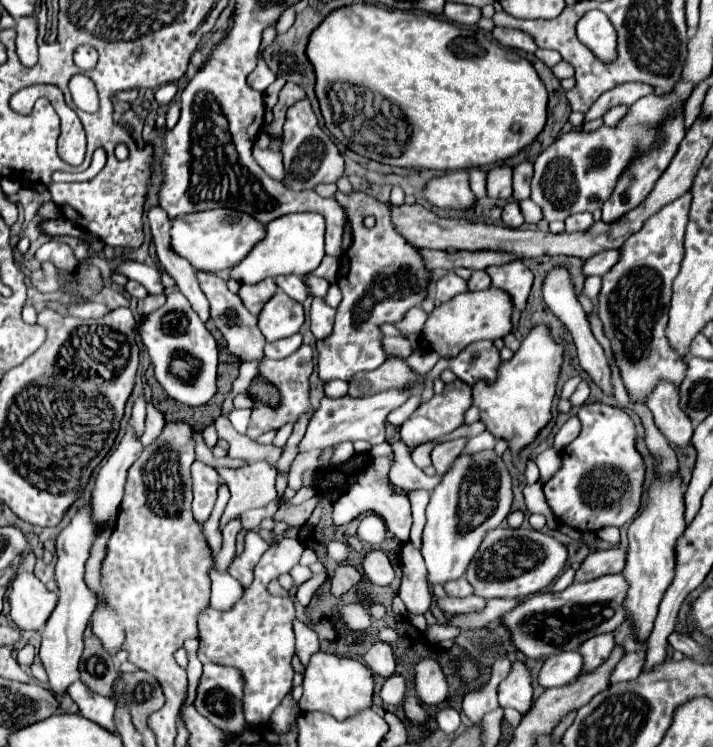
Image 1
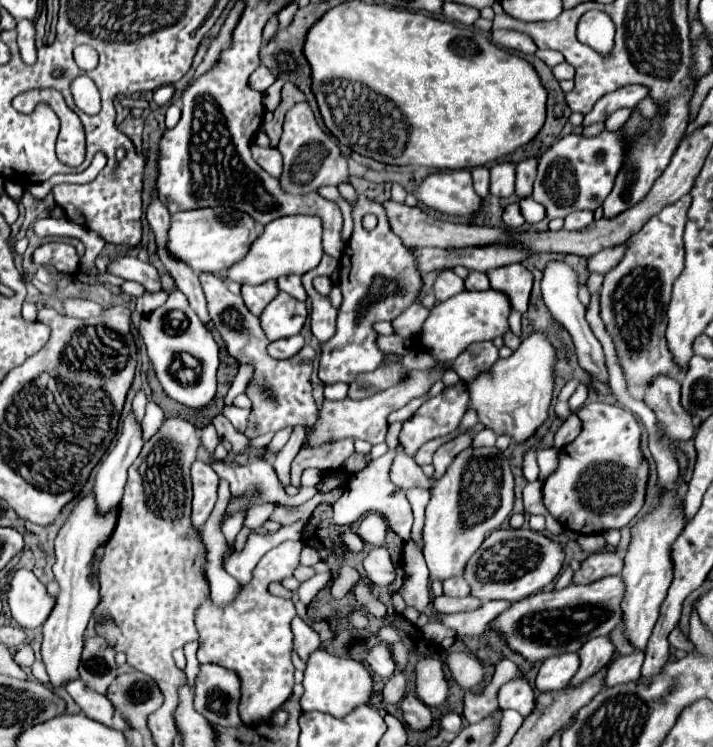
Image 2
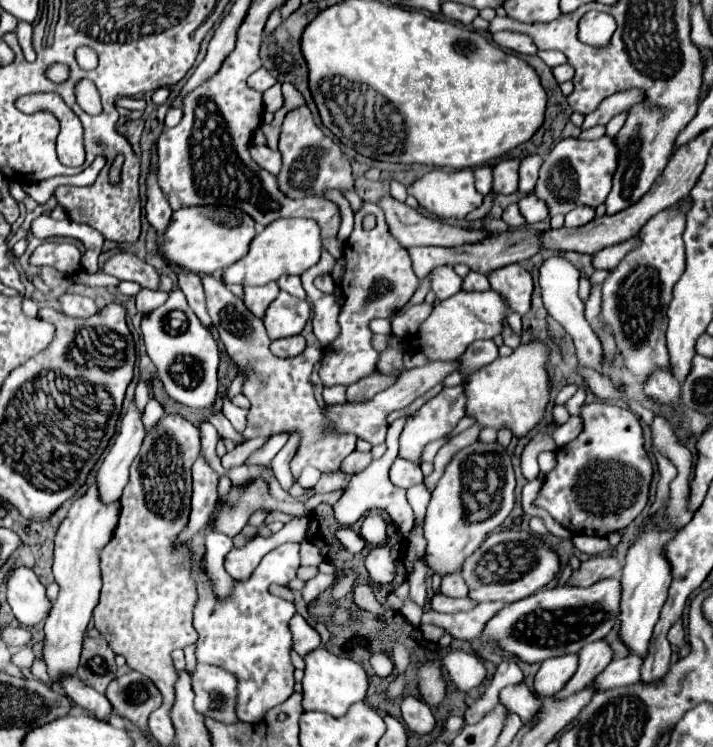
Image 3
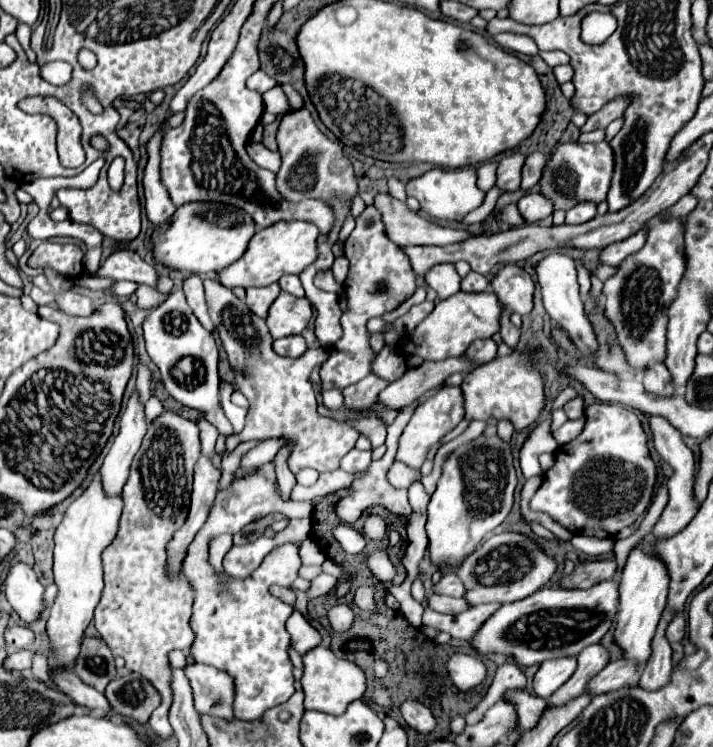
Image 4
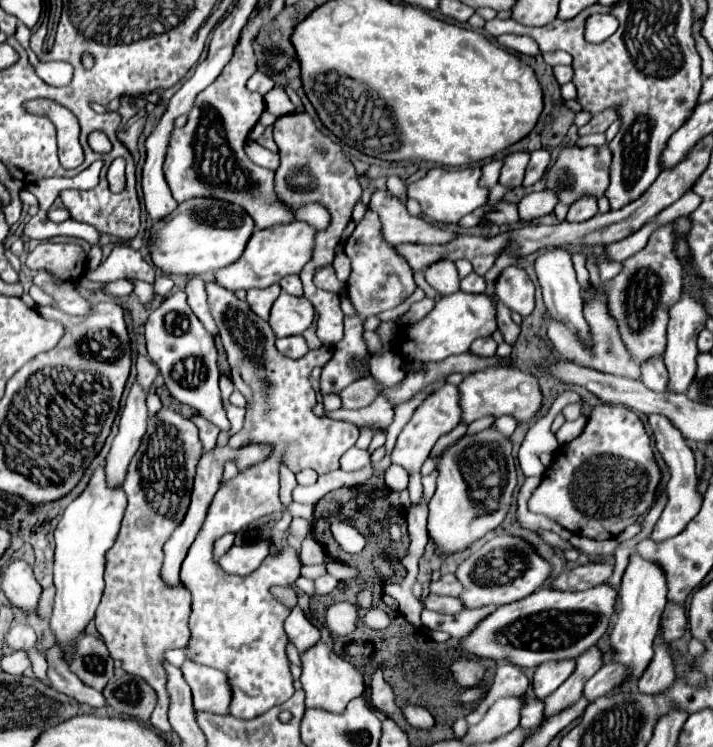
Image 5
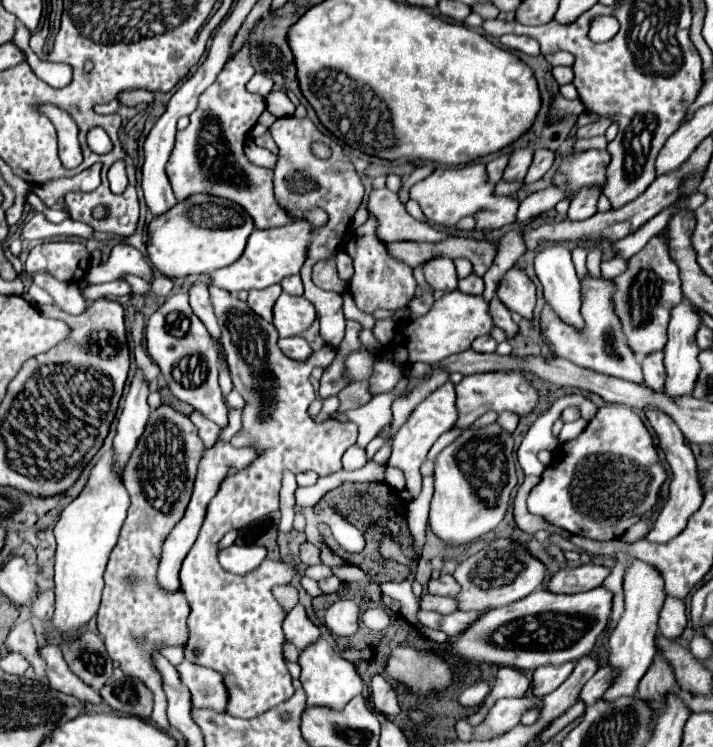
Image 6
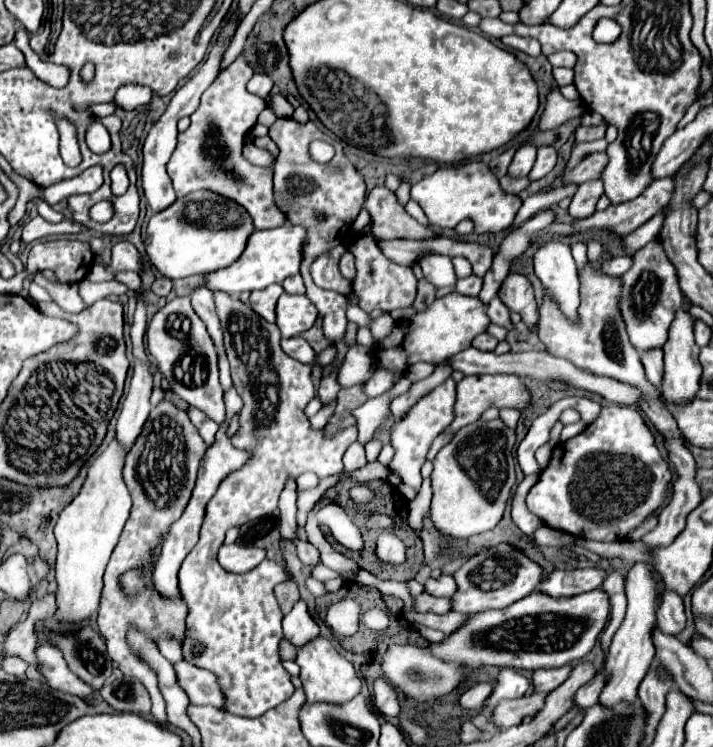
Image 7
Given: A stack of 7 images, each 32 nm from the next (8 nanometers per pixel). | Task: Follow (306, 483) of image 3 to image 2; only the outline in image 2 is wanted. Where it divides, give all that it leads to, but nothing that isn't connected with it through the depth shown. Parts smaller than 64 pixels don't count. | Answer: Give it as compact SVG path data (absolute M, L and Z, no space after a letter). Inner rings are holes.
M306 468L304 472L302 472L302 482L300 482L300 486L316 486L320 482L320 470L316 470L316 468Z

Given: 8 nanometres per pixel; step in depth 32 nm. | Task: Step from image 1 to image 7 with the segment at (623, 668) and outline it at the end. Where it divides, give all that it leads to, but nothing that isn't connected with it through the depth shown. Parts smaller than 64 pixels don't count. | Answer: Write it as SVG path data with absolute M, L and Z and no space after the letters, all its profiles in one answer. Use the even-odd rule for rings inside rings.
M602 672L602 674L596 674L590 682L586 682L586 684L574 694L574 706L582 708L582 710L594 706L594 704L598 702L598 696L600 696L602 688L604 688L604 680L606 680L606 678L604 678L604 672Z

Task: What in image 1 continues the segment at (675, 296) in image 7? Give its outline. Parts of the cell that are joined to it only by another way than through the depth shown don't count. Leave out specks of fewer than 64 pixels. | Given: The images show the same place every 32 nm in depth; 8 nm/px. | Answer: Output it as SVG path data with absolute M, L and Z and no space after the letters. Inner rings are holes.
M688 191L664 206L658 214L650 216L642 230L624 242L620 262L602 278L598 316L612 342L622 380L630 396L638 402L646 402L646 396L654 390L658 380L670 380L680 386L686 374L686 362L674 352L666 338L666 322L672 282L678 276L684 258L684 230L691 202L692 195Z

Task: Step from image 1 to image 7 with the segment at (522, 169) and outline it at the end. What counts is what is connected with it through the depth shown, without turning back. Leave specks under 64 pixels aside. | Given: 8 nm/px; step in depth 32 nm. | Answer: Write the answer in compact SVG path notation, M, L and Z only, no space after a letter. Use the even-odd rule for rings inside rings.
M540 146L538 148L536 164L534 164L532 172L530 172L530 178L532 180L544 178L556 166L556 160L558 160L558 150L556 148L552 148L552 146Z

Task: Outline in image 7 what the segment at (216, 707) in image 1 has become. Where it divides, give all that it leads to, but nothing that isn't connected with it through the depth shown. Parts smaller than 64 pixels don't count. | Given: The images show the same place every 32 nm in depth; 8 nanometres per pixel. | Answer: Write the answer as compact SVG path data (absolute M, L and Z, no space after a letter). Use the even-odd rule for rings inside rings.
M180 660L174 664L176 678L180 680L180 686L184 692L188 692L188 700L192 704L210 704L216 708L224 706L224 698L220 694L220 686L216 682L216 676L208 670L196 668L188 664L186 660Z

